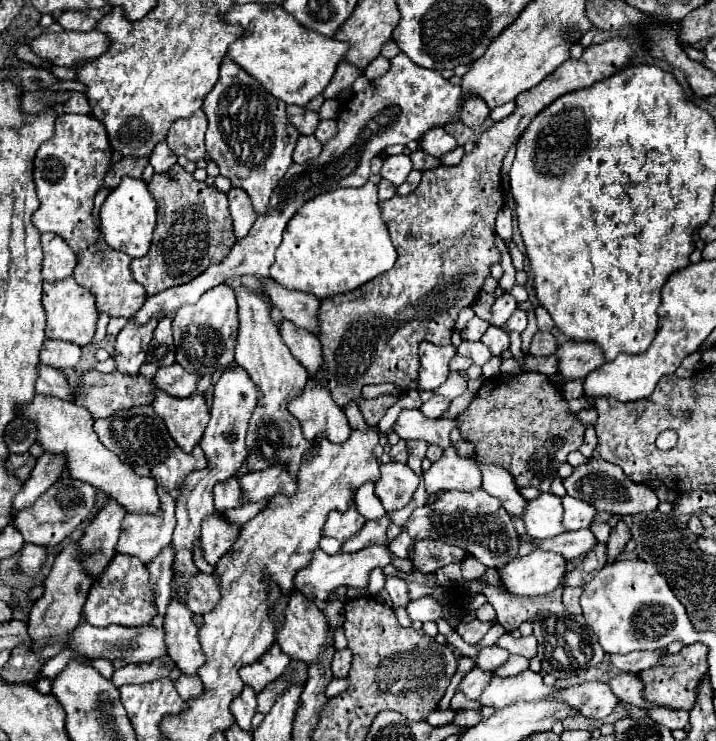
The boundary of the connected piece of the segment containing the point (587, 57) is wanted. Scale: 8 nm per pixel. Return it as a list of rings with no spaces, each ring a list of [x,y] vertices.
[[[641,31],[633,33],[627,39],[609,39],[599,45],[589,45],[579,59],[569,59],[565,65],[557,67],[537,89],[529,89],[529,93],[521,93],[515,103],[515,111],[505,117],[499,123],[493,123],[487,131],[483,131],[475,143],[475,149],[467,155],[463,155],[461,163],[455,167],[439,165],[435,169],[423,171],[421,185],[409,193],[409,195],[395,195],[387,201],[381,201],[383,221],[389,227],[391,241],[397,249],[397,263],[387,273],[381,273],[373,281],[361,285],[355,291],[341,293],[335,297],[327,297],[321,301],[319,307],[319,341],[323,345],[325,365],[321,373],[317,373],[317,381],[325,385],[331,393],[337,405],[345,407],[351,399],[359,401],[359,409],[365,417],[365,423],[375,427],[379,419],[385,415],[385,411],[397,401],[397,395],[381,395],[377,399],[363,399],[361,387],[371,383],[395,383],[397,387],[409,387],[417,379],[419,369],[419,357],[417,347],[421,341],[429,343],[451,343],[451,331],[455,329],[455,321],[461,309],[471,307],[477,297],[483,291],[485,279],[491,275],[489,267],[493,263],[501,261],[501,253],[495,247],[495,219],[501,207],[505,205],[503,193],[501,193],[501,163],[507,155],[507,151],[517,143],[521,133],[527,129],[531,119],[541,113],[549,103],[553,103],[557,97],[589,87],[597,81],[603,81],[623,69],[631,63],[631,59],[637,55],[637,51],[645,49],[645,35]]]

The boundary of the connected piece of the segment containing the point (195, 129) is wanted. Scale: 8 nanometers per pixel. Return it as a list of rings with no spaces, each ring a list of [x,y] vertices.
[[[203,109],[195,111],[187,119],[177,119],[167,135],[167,145],[175,155],[185,155],[191,161],[205,159],[205,131],[207,115]]]

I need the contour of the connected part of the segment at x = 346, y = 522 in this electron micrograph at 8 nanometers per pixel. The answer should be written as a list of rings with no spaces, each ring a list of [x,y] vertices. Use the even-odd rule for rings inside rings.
[[[351,505],[345,513],[331,513],[323,525],[323,537],[333,537],[339,543],[345,543],[347,539],[355,537],[365,523],[365,517],[357,513],[355,505]]]

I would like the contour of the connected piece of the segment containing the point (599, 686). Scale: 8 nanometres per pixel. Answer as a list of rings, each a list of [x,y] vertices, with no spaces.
[[[589,681],[565,689],[565,701],[569,701],[581,715],[597,721],[605,719],[619,703],[611,687],[603,681]]]

